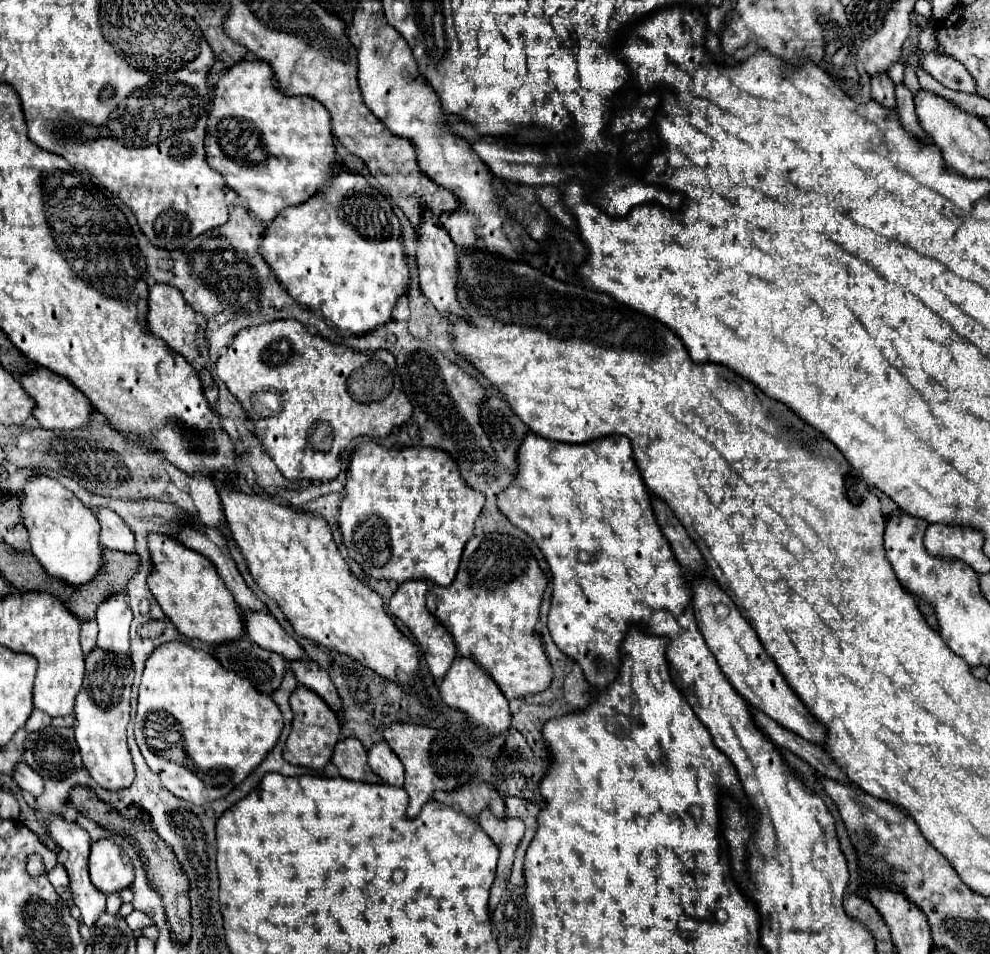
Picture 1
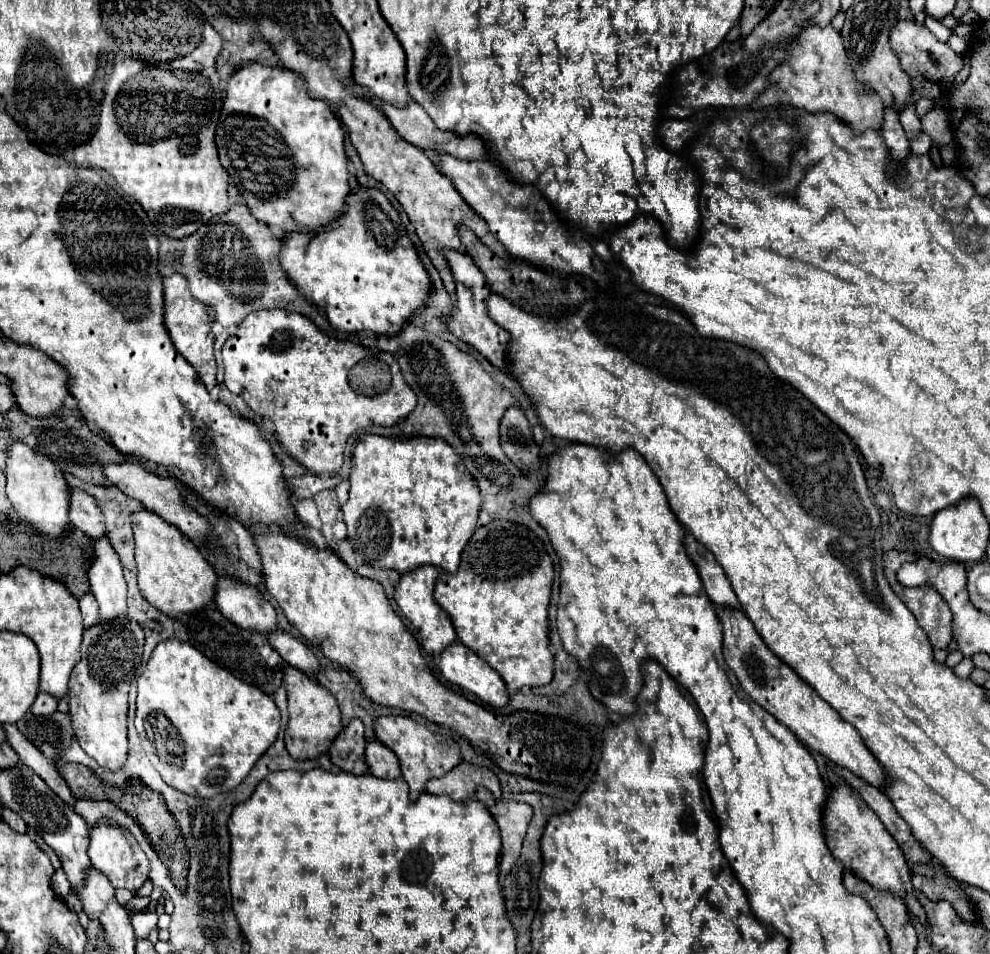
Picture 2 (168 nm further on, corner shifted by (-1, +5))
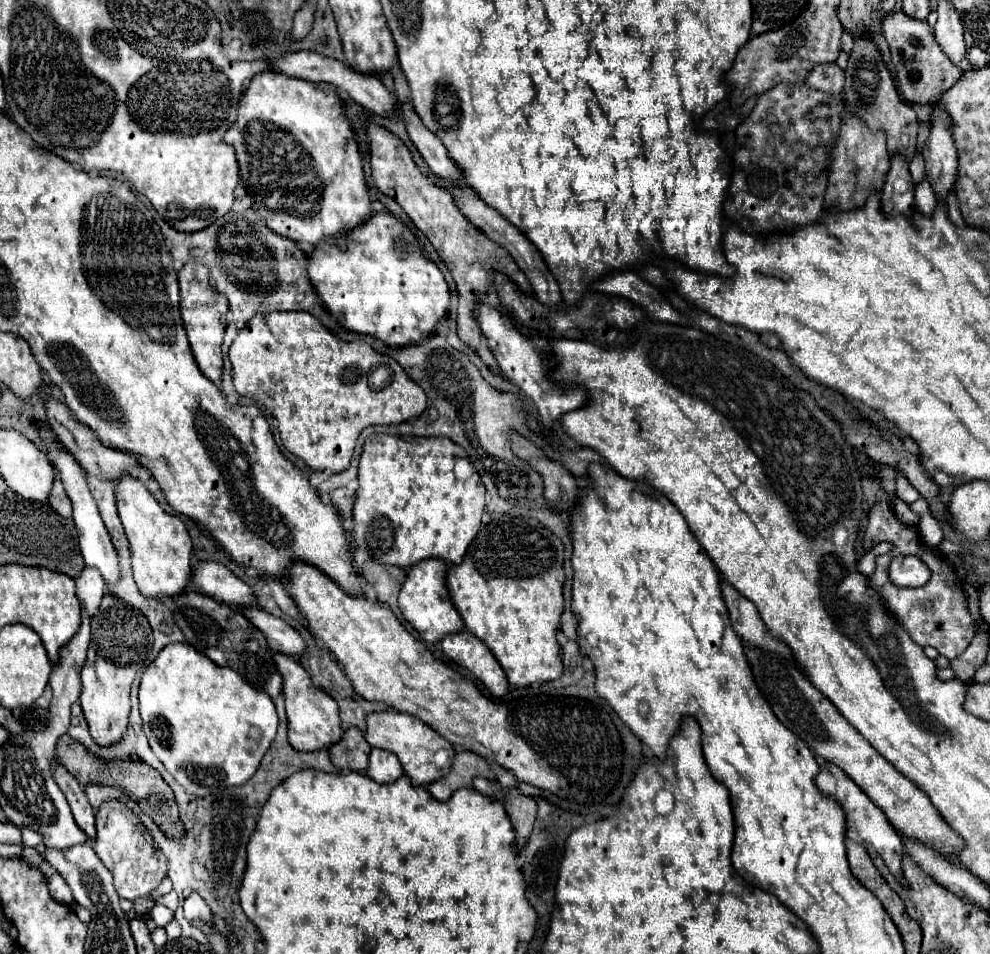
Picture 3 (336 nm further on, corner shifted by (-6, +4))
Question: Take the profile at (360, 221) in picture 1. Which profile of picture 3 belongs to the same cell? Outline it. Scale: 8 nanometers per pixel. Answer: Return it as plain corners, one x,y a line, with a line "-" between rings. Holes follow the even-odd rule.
389,211
371,213
371,217
353,229
353,241
339,249
337,245
317,243
307,255
311,285
329,309
329,313
349,331
371,335
391,347
419,343
435,331
435,325
449,313
449,285
437,265
423,253
417,237

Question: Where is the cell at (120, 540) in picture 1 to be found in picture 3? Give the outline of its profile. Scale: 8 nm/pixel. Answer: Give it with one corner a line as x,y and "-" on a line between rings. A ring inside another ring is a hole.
55,477
55,483
53,483
53,491
51,491
51,507
53,507
59,515
71,519
71,501
67,499
63,481
61,481
59,477

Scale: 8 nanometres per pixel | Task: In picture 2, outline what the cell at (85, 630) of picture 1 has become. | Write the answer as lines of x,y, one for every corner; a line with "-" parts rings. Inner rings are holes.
86,592
80,598
80,612
82,612
82,618
84,618
84,626
92,626
94,622
100,620
100,616
98,616
98,602
96,602
94,594

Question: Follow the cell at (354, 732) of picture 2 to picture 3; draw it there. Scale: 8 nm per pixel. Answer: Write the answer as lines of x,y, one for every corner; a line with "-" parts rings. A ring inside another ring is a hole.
349,727
341,741
331,745
329,749
333,765
341,773
351,773
351,771
365,771
367,769
367,759
371,753
371,745
365,743
363,731
359,727

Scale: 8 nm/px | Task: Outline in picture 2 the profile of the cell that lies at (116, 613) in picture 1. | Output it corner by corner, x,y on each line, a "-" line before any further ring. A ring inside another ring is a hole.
102,536
102,538
92,540
92,558
90,558
86,574
88,574
90,588
100,604
100,620
108,622
110,618
126,616
126,580
122,576
120,558
118,558
118,554
114,554
114,548
108,538

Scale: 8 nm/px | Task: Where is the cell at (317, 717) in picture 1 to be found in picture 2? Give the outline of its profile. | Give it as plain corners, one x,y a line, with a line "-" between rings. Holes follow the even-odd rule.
286,666
284,670
284,684
288,692
288,714
290,714
288,730
284,736
286,750
296,760
314,760
330,748
330,744
342,730
336,698
330,694
328,688
324,688
314,678
292,666

